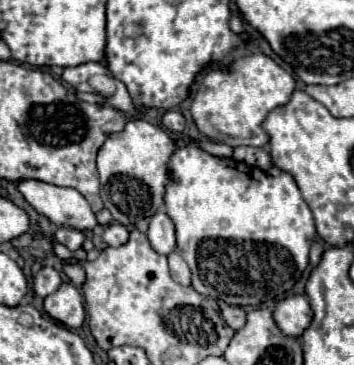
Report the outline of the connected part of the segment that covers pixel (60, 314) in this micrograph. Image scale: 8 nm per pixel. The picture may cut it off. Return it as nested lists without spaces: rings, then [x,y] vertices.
[[[63,283],[53,295],[45,297],[45,311],[69,329],[79,329],[85,319],[81,289],[73,283]]]

